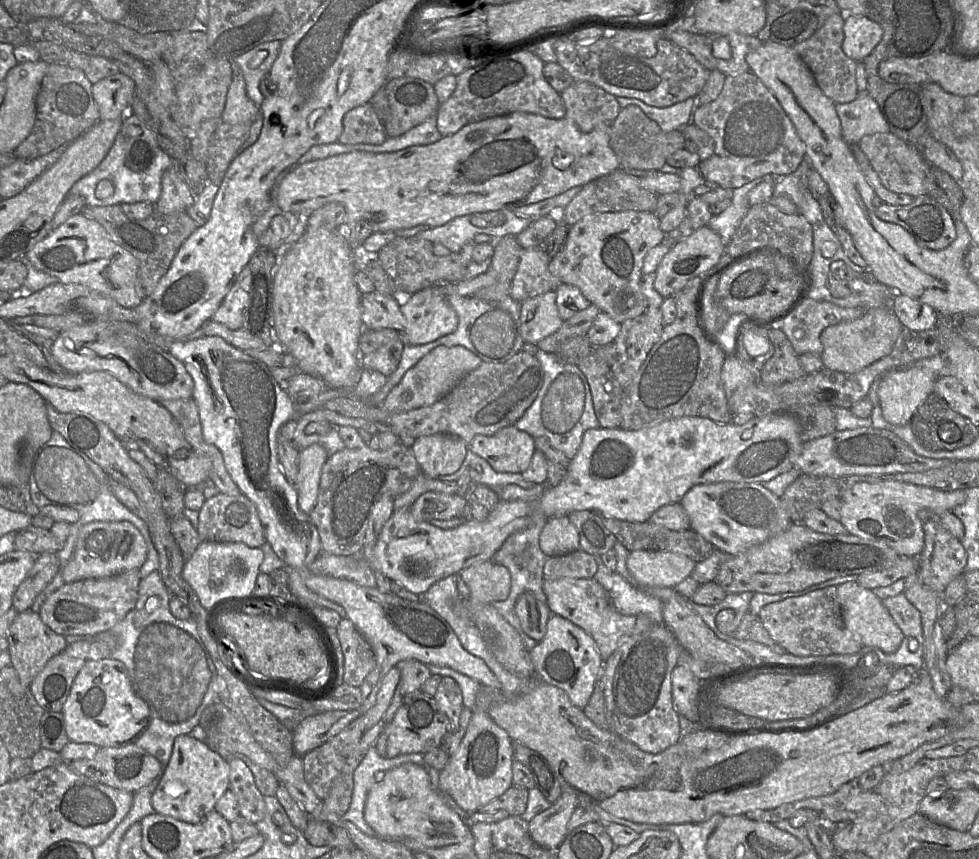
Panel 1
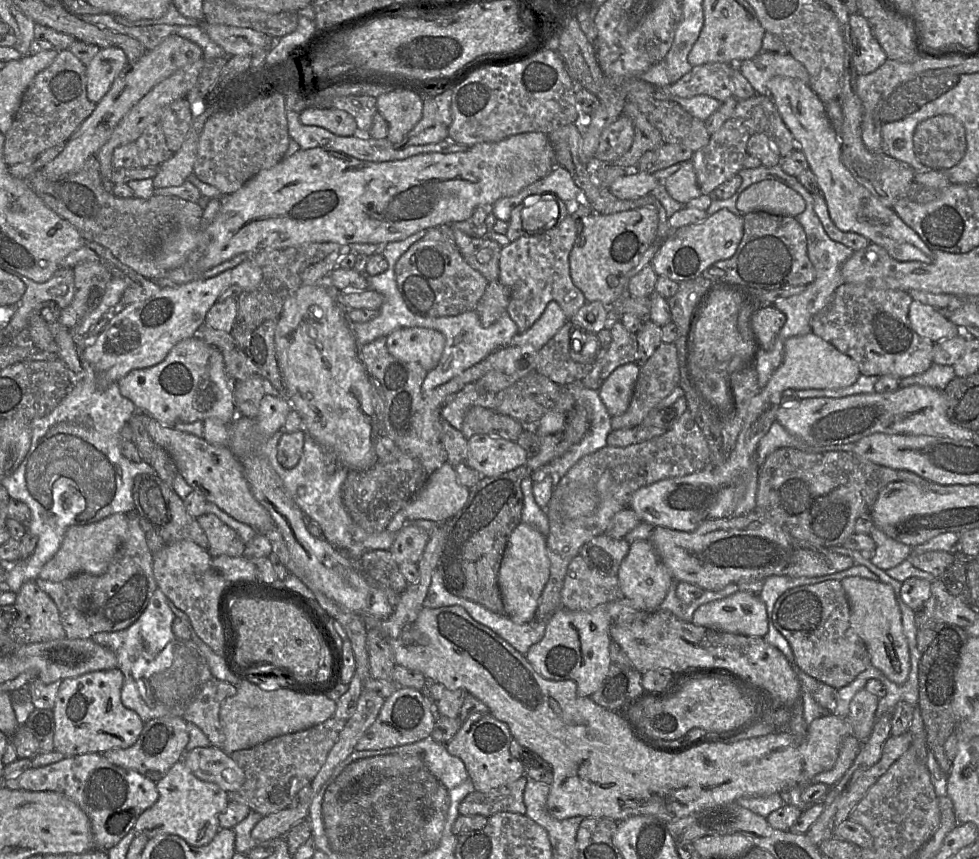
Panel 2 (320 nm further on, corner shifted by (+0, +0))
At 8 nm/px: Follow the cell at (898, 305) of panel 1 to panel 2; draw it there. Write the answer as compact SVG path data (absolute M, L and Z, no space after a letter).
M918 301L911 303L908 319L911 327L919 336L934 344L963 334L962 330L945 315Z

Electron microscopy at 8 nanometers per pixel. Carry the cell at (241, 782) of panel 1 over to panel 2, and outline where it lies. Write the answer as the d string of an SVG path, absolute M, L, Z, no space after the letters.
M212 745L184 752L182 761L197 778L217 784L225 792L238 790L245 780L244 771L230 755Z

